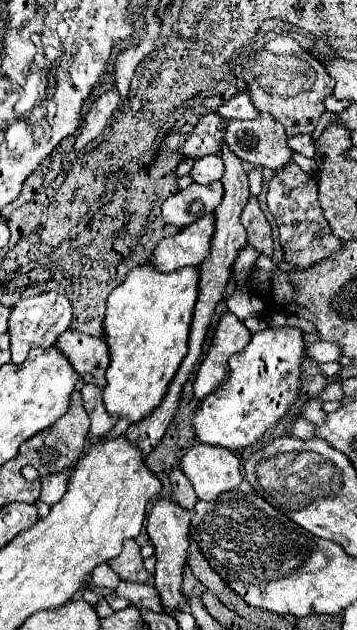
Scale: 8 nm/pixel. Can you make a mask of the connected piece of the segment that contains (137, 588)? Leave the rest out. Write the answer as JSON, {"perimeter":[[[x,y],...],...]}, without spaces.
{"perimeter":[[[120,581],[116,587],[116,593],[130,599],[138,607],[150,607],[156,613],[162,613],[162,601],[158,591],[154,589],[154,583],[130,583],[130,581]]]}

